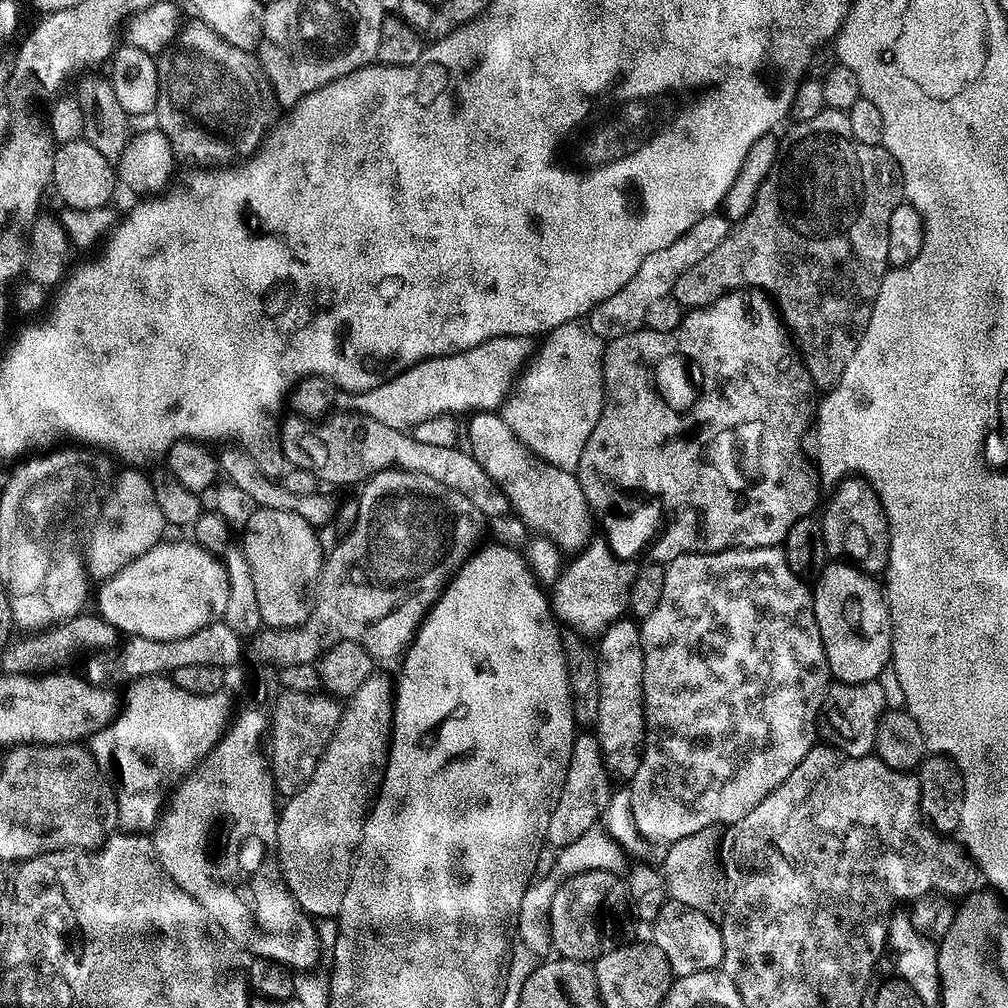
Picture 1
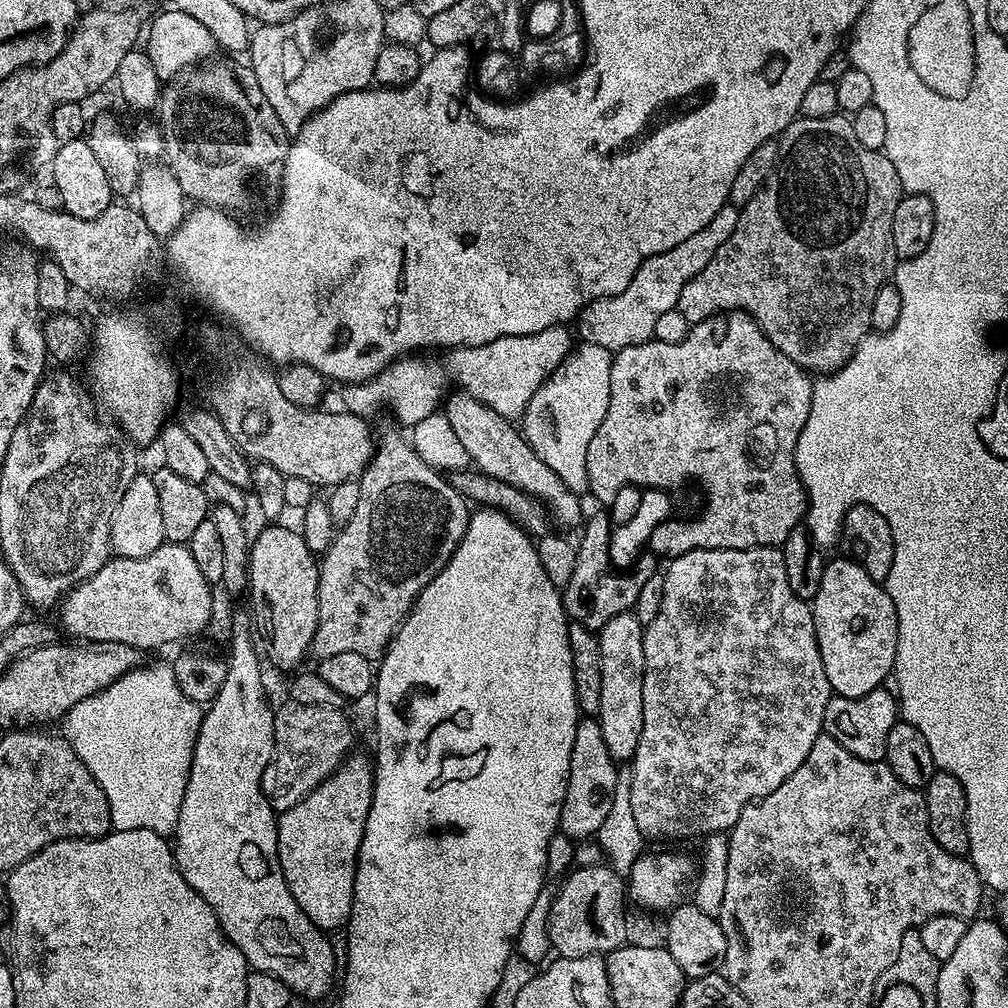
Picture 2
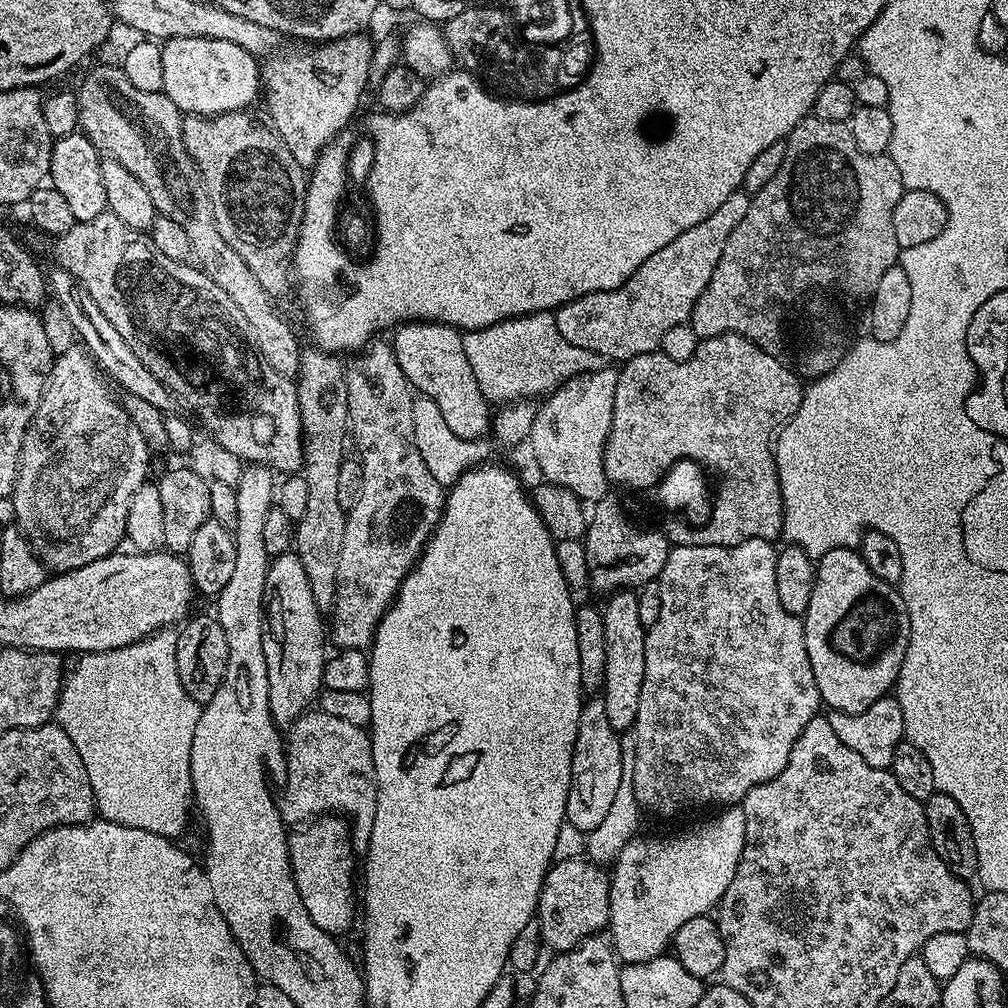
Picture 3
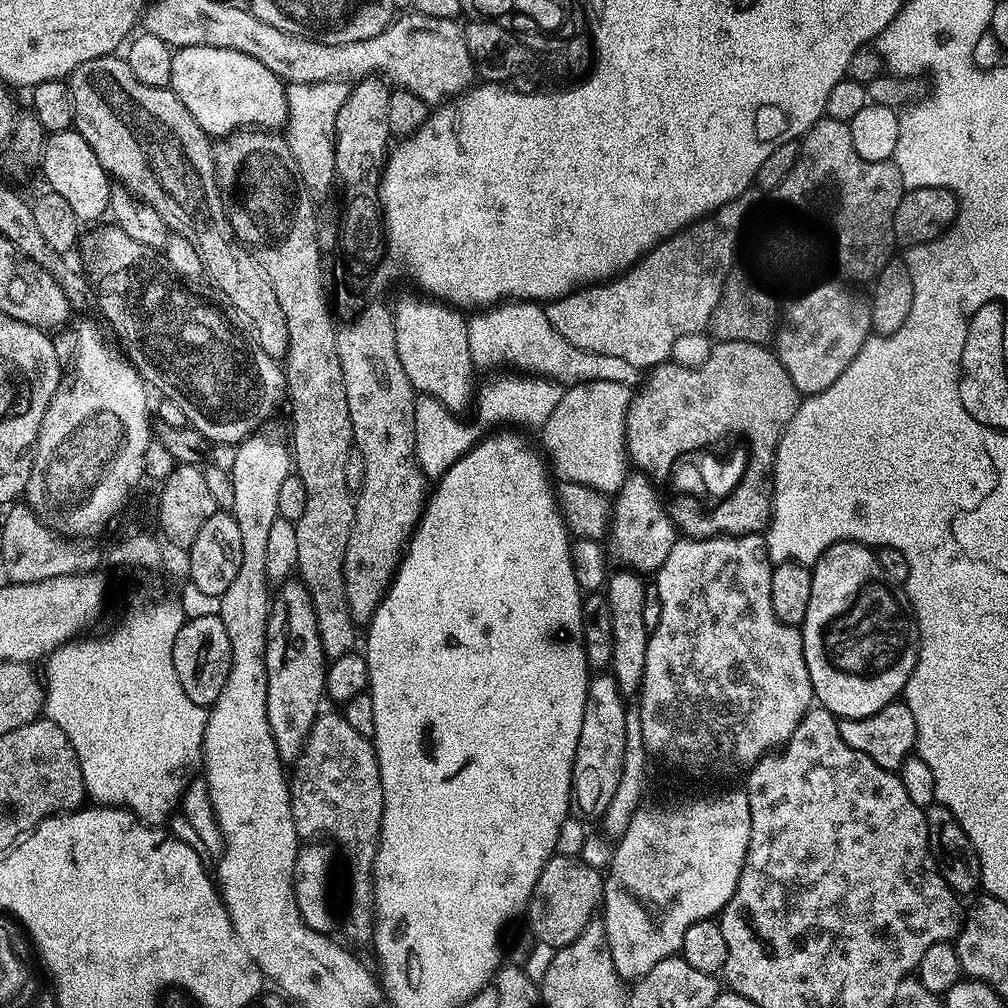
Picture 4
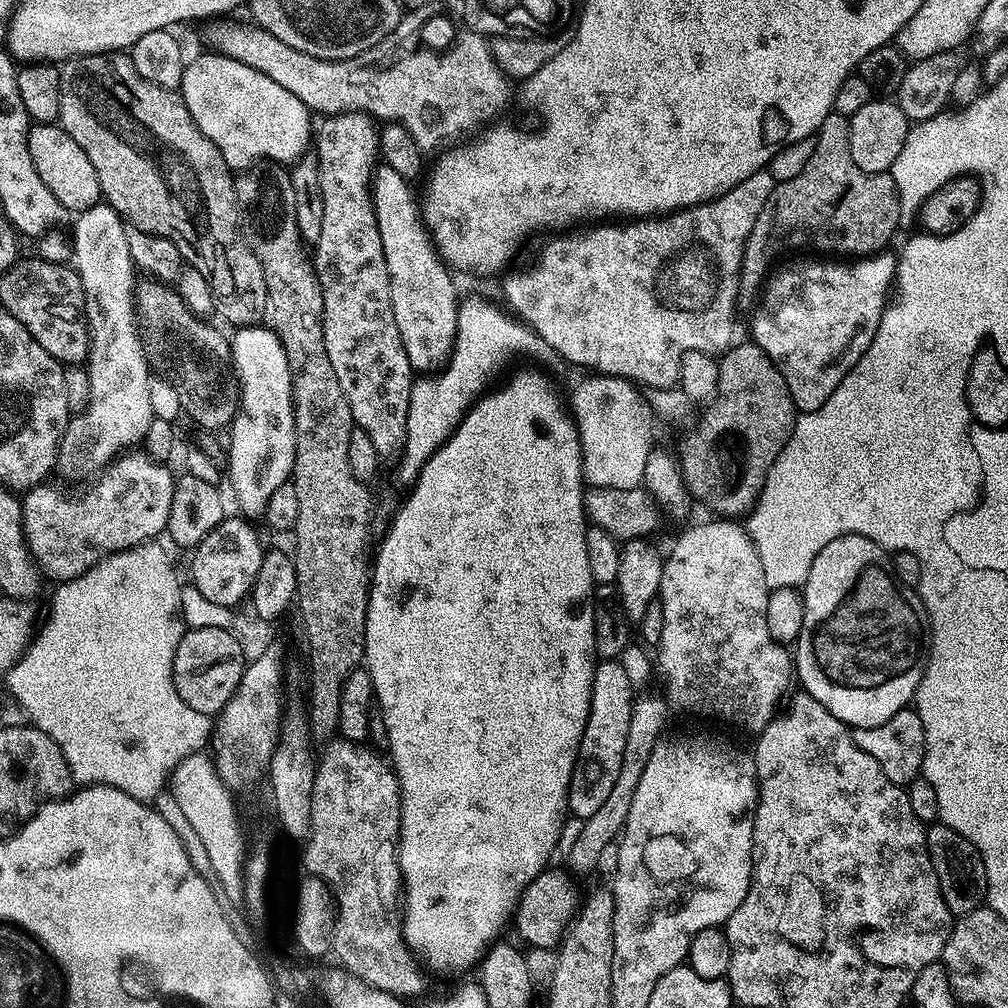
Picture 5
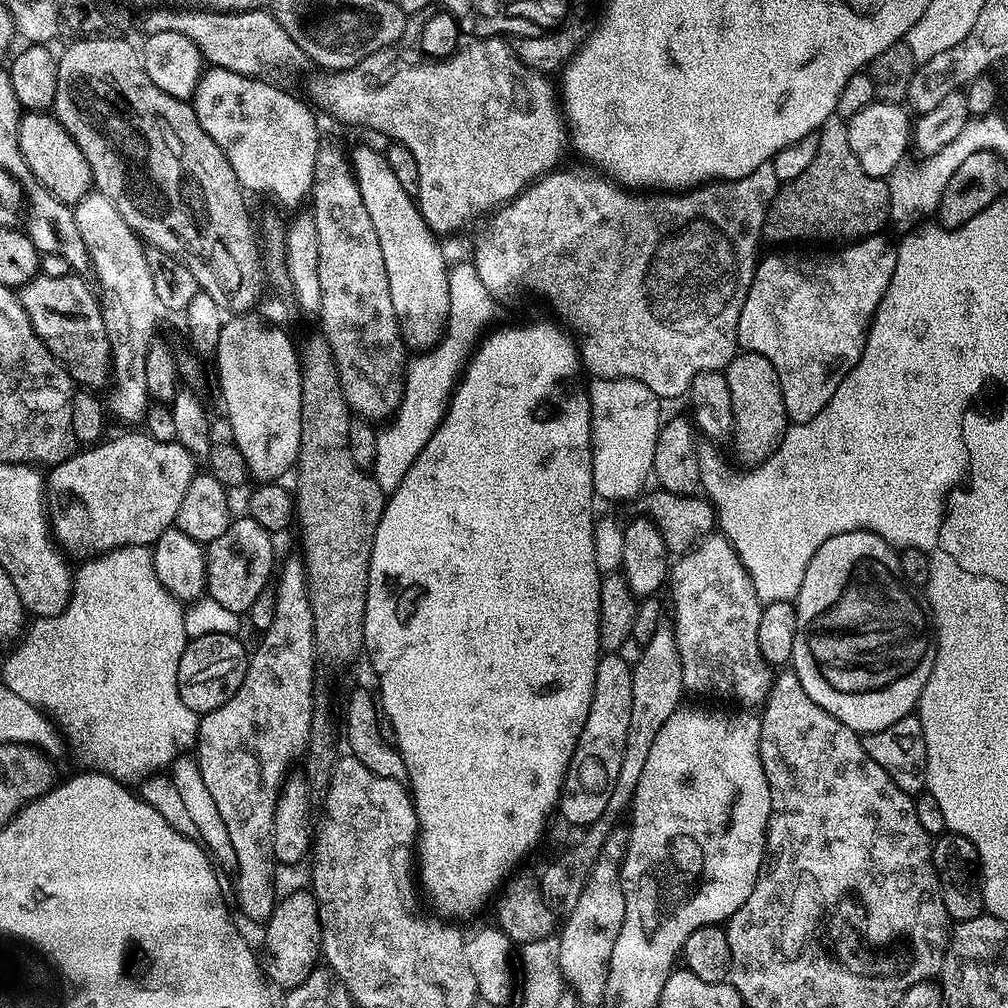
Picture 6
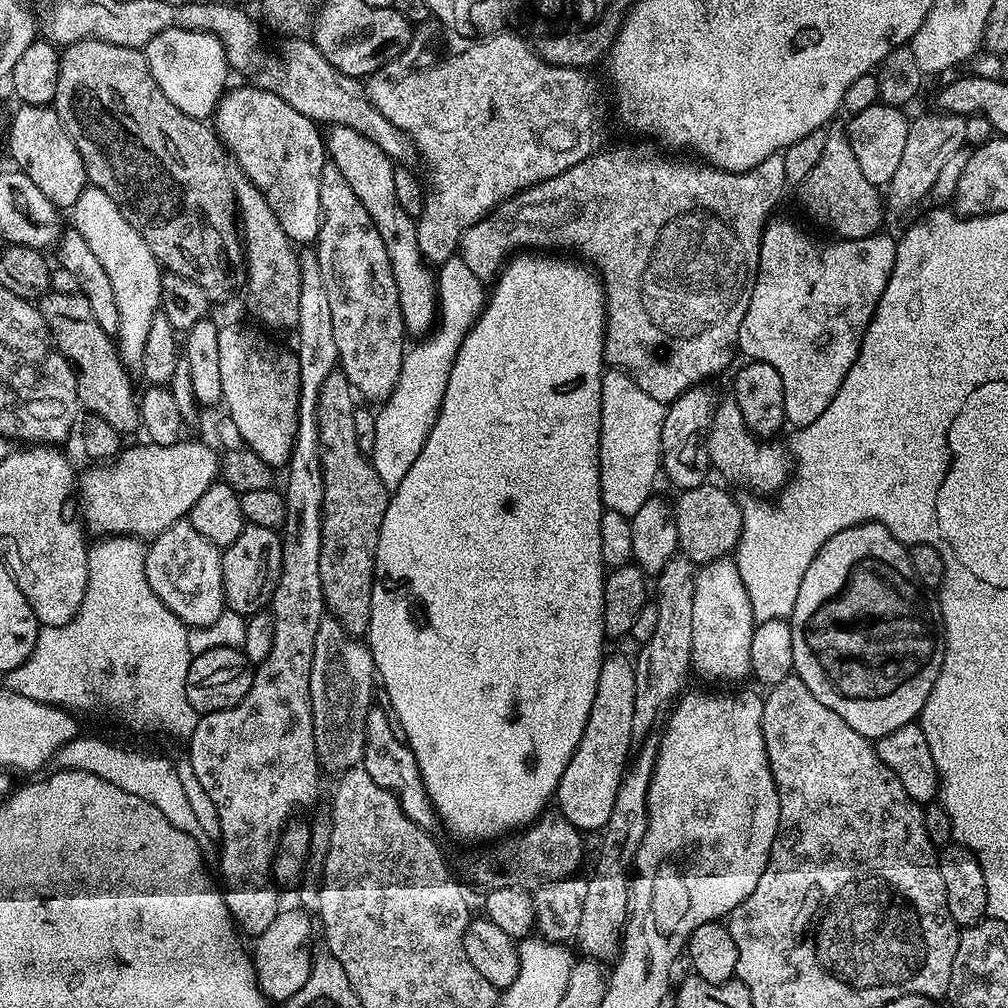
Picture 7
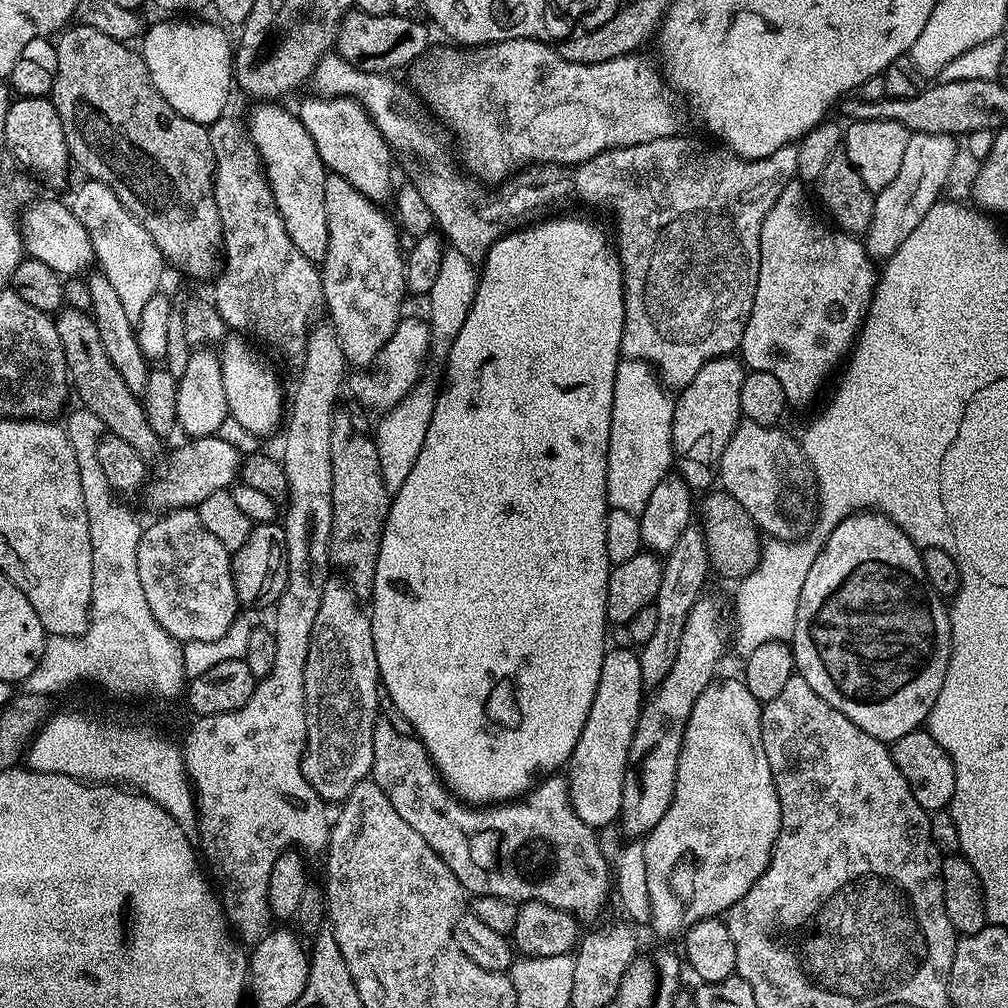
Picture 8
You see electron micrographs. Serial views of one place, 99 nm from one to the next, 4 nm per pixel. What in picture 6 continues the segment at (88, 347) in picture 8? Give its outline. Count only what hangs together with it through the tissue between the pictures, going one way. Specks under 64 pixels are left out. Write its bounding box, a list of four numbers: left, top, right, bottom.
[25,274,111,390]

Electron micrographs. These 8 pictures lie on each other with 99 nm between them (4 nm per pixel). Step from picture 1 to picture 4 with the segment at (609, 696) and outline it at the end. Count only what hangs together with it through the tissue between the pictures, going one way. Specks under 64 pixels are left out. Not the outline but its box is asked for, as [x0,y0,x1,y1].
[606,570,649,694]

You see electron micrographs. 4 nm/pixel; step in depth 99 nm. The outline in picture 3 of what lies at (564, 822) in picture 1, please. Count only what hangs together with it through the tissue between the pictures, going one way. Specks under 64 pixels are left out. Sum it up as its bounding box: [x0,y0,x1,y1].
[566,698,622,834]

